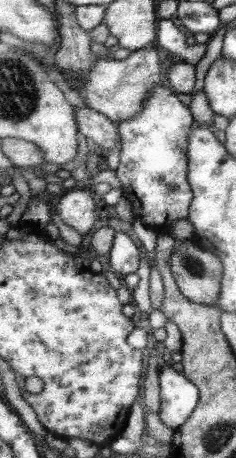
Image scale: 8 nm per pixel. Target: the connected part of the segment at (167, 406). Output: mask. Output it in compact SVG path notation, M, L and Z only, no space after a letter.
M164 363L160 367L160 377L162 377L162 423L176 431L178 427L186 425L186 421L194 415L202 401L202 391L200 387L190 381L190 377L178 373L174 363Z

